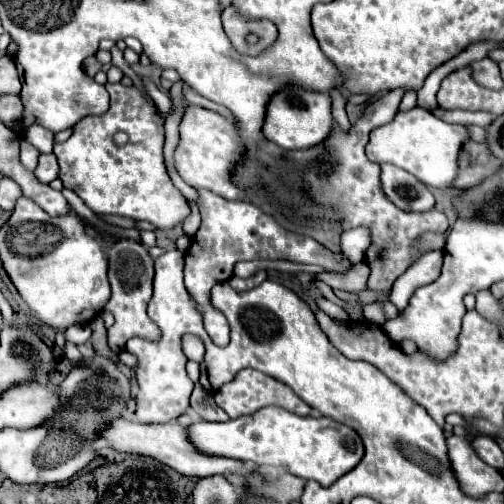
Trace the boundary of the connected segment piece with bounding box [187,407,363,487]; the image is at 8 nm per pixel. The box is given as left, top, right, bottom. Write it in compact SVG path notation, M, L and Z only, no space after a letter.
M263 407L253 415L229 419L225 423L201 421L187 431L195 447L203 453L241 459L257 467L281 467L297 477L315 479L323 487L333 485L339 477L355 469L363 457L361 437L351 427L329 417L301 417L281 407Z

